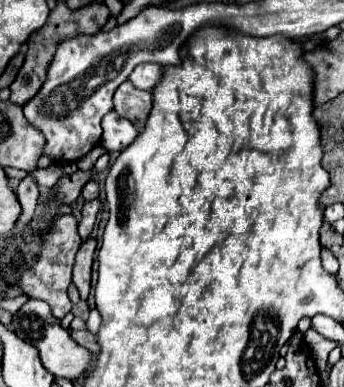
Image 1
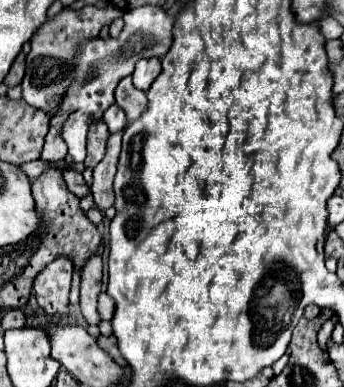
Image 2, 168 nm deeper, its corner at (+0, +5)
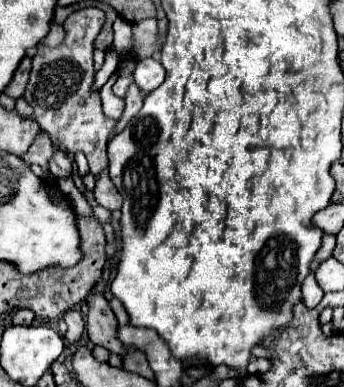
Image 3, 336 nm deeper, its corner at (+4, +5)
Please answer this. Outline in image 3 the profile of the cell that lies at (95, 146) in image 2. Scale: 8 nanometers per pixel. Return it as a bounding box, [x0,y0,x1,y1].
[26,8,116,176]

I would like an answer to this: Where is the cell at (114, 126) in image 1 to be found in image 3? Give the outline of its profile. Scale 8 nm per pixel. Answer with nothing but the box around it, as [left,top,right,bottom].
[100,82,124,120]

